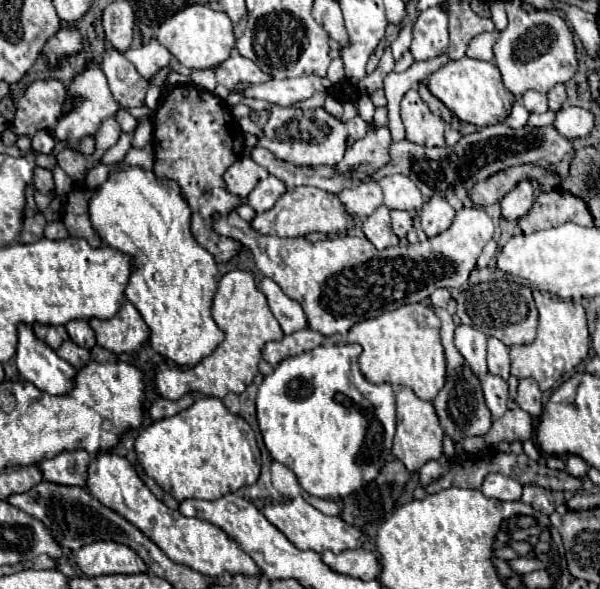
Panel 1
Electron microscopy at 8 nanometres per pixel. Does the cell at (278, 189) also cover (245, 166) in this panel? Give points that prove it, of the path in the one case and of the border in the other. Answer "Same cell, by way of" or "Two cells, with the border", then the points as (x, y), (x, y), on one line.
Two cells, with the border (246, 199), (248, 198), (248, 195), (256, 188), (256, 185), (261, 180), (264, 180), (266, 179), (266, 177), (269, 177), (269, 175)

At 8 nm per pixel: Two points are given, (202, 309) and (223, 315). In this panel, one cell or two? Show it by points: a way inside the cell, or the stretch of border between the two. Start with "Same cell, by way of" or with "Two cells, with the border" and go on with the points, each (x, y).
Two cells, with the border (197, 365), (202, 359), (211, 355), (225, 337), (225, 333), (216, 325), (212, 317), (212, 301), (219, 285), (219, 278)

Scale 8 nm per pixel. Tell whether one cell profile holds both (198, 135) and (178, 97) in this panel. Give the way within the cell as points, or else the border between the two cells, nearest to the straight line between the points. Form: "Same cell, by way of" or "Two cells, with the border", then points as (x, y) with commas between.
Same cell, by way of (191, 128)

